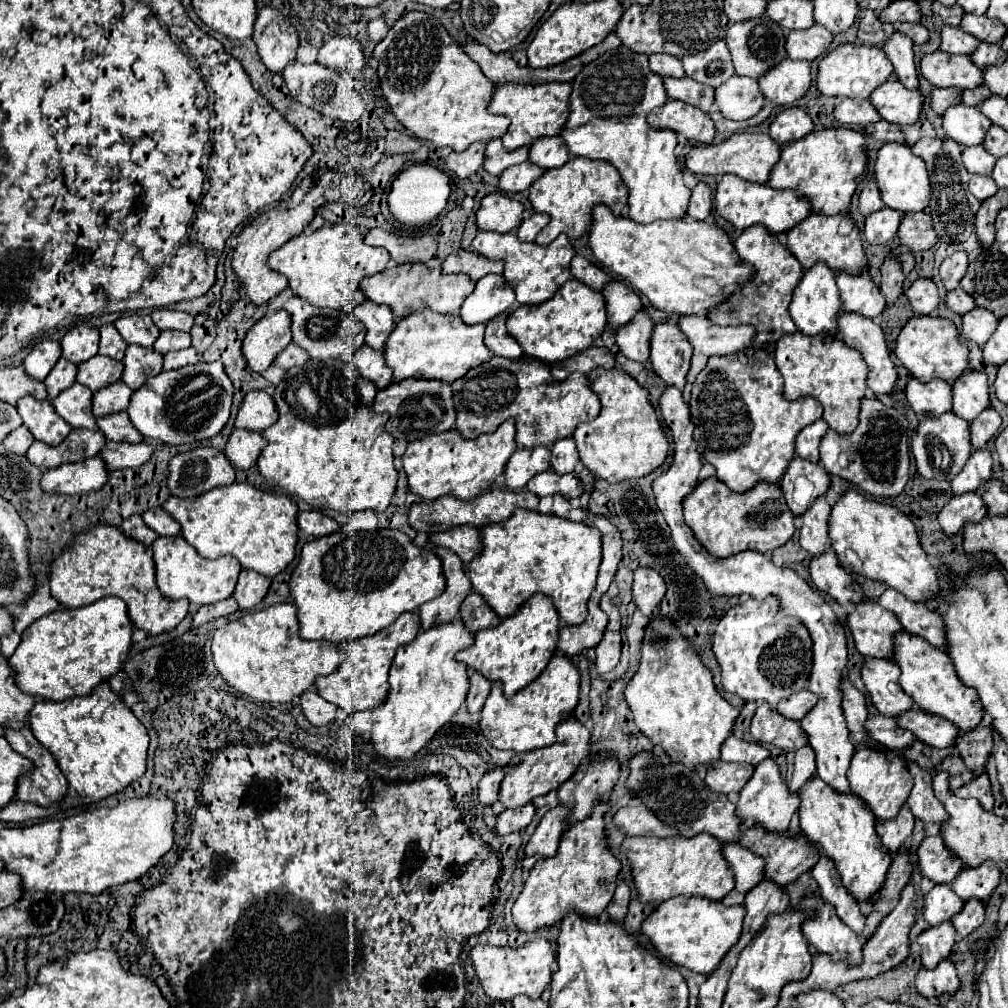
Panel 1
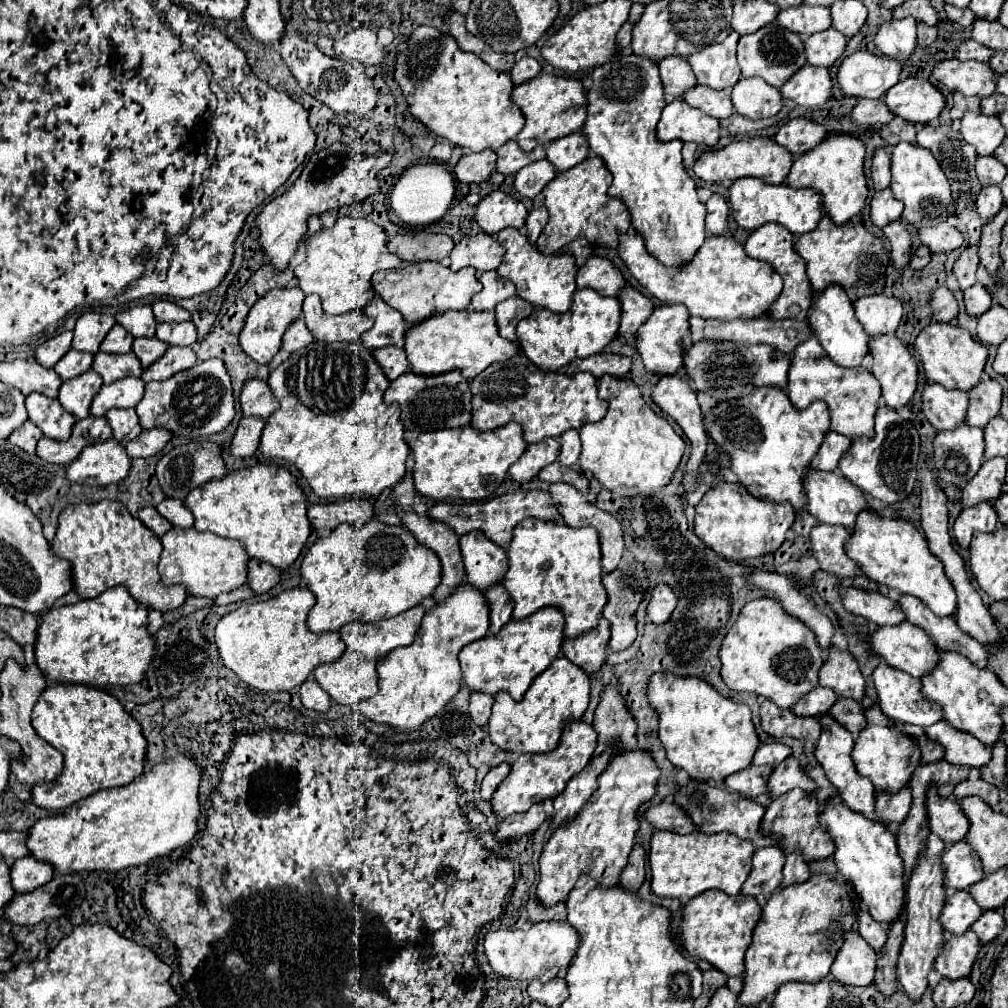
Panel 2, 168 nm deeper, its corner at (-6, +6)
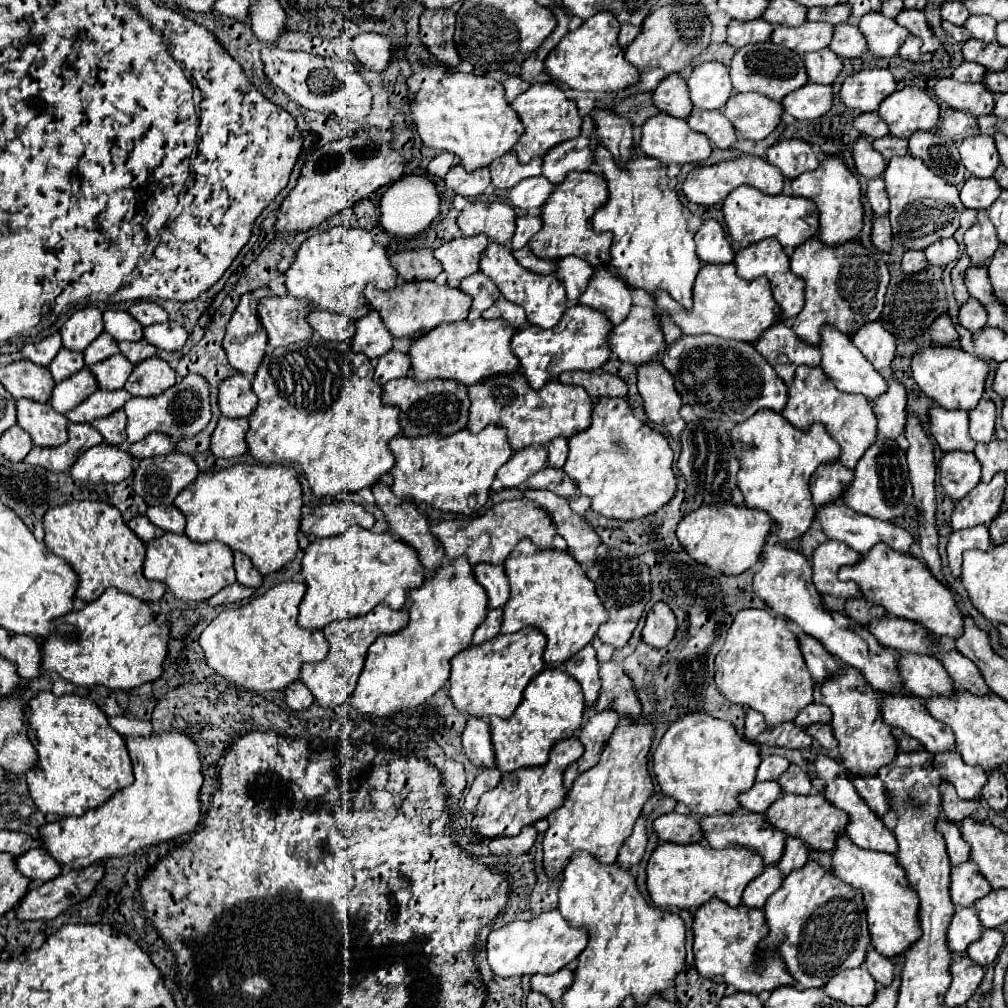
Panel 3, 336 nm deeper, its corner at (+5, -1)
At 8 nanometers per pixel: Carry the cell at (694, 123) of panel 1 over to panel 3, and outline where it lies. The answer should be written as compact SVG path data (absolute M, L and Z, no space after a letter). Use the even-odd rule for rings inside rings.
M658 113L644 123L640 149L644 155L656 157L662 163L682 163L682 165L684 163L702 163L712 153L710 139L706 135L692 131L684 119L676 119L666 113Z

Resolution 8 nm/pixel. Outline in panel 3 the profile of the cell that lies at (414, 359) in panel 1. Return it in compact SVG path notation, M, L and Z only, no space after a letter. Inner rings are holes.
M462 319L460 323L442 323L436 331L412 341L408 357L412 363L412 379L454 379L464 385L474 385L486 377L498 373L512 373L518 369L518 359L510 351L510 339L514 329L510 329L502 319Z

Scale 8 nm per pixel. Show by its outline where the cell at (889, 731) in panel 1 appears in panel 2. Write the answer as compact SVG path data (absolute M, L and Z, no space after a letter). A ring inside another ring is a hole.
M839 698L827 712L827 716L831 716L835 722L839 722L843 728L847 728L849 732L853 732L853 736L857 736L861 732L861 728L865 728L865 706L857 704L855 700L847 700L847 698Z

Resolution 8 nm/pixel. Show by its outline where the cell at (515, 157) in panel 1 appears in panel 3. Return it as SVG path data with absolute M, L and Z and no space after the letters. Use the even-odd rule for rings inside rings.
M510 151L508 155L496 159L490 163L490 175L492 175L492 185L500 189L510 189L518 181L534 175L542 175L542 159L532 159L532 163L522 165L516 155Z

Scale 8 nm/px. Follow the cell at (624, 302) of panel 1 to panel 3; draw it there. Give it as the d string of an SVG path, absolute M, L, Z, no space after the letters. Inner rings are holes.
M564 257L558 261L558 279L564 281L566 287L566 297L568 297L568 305L576 305L580 295L584 293L584 287L588 287L594 269L590 267L590 263L586 259L576 259L572 257Z

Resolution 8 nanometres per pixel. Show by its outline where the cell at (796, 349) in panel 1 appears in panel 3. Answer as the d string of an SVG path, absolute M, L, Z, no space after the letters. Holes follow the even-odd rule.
M796 367L796 375L788 385L788 401L780 413L794 427L806 429L812 423L824 423L830 437L840 445L840 463L854 469L858 459L876 439L876 417L872 405L862 395L842 393L824 375L822 367Z

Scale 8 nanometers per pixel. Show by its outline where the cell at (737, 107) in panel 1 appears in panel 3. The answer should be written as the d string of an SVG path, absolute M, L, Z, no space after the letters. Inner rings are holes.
M734 93L724 107L724 115L740 137L760 141L780 123L782 107L760 93Z

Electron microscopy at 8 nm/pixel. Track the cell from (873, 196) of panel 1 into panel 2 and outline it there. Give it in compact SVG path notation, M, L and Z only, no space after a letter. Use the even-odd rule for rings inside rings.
M887 148L875 150L875 156L871 160L871 178L875 184L875 190L883 190L891 182L891 152Z

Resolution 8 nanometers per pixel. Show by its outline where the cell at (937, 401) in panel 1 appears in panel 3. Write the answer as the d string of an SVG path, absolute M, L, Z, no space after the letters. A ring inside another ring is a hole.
M940 405L930 407L930 433L940 445L942 451L972 451L974 441L968 435L968 413L966 411L948 411Z

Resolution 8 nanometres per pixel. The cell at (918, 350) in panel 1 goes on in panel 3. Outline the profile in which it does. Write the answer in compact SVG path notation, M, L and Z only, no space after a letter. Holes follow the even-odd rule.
M930 345L914 353L912 375L918 387L940 407L970 411L978 405L982 397L984 381L988 375L988 363L958 347L932 347Z

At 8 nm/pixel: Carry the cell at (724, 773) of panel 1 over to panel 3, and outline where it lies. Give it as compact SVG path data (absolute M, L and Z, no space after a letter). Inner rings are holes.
M768 781L768 783L754 783L748 791L742 791L738 795L738 803L744 811L752 811L752 813L764 813L778 797L782 795L780 787L776 781Z

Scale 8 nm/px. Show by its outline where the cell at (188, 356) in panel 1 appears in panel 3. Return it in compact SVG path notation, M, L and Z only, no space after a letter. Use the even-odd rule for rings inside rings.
M152 357L134 367L124 389L128 389L136 397L152 397L152 395L160 395L174 383L176 383L176 373L168 365L168 361L160 357Z

